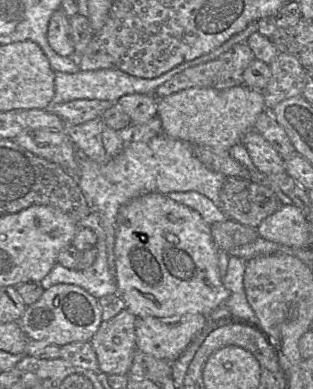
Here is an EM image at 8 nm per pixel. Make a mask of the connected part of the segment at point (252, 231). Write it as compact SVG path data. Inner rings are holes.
M230 218L210 225L210 231L219 250L226 252L249 244L260 237L257 228L243 225Z

